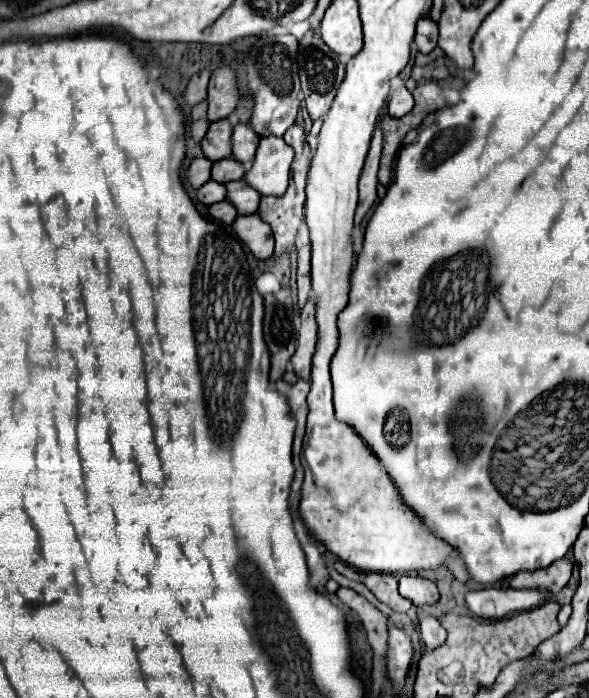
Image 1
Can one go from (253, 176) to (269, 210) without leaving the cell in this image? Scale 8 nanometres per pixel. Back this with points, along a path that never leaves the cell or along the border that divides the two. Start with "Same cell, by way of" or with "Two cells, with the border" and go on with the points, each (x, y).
Two cells, with the border (262, 196), (283, 196), (283, 194), (287, 191), (288, 188), (290, 169), (293, 160)

